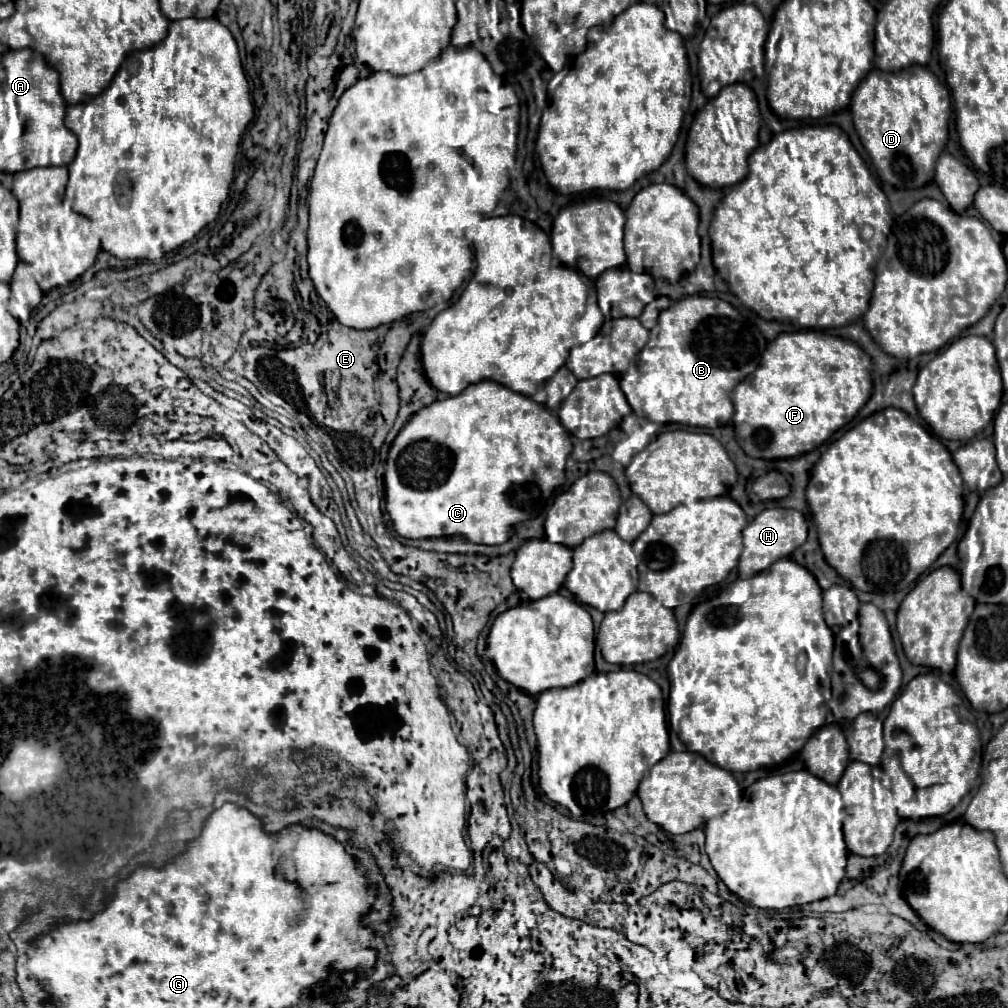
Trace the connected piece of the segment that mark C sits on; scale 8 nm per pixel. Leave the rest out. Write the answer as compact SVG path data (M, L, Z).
M482 380L482 382L476 382L476 384L468 386L464 392L460 392L456 396L448 396L444 400L432 402L432 406L424 406L424 410L420 410L420 414L414 414L404 424L404 430L400 430L400 434L396 436L396 442L392 442L390 452L388 452L388 460L386 460L386 472L384 472L386 510L392 518L394 530L404 538L462 536L472 544L498 546L498 544L504 544L510 538L510 534L512 534L512 530L518 522L532 520L548 508L548 500L552 500L554 490L566 482L564 466L566 466L566 458L568 458L570 452L572 452L572 440L570 440L570 434L566 432L566 428L562 426L558 416L550 414L542 404L534 402L532 398L528 398L524 394L512 392L512 390L508 390L506 386L502 386L494 380Z

